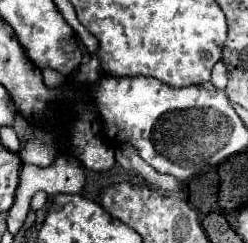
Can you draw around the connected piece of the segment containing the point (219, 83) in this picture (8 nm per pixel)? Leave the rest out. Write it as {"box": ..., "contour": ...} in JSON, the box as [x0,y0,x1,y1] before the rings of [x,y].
{"box":[211,61,227,89],"contour":[[[221,61],[215,63],[215,67],[213,67],[211,83],[213,83],[217,89],[225,89],[225,87],[227,87],[227,69],[225,69],[225,65],[223,65]]]}

